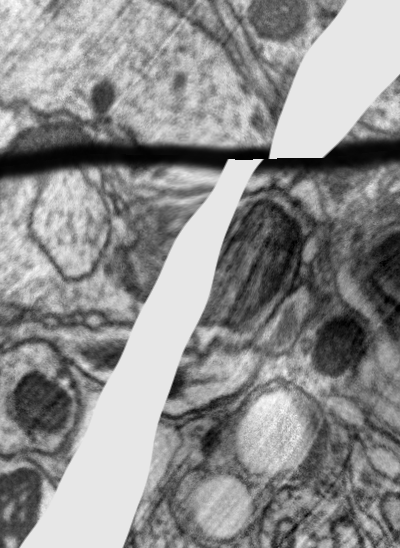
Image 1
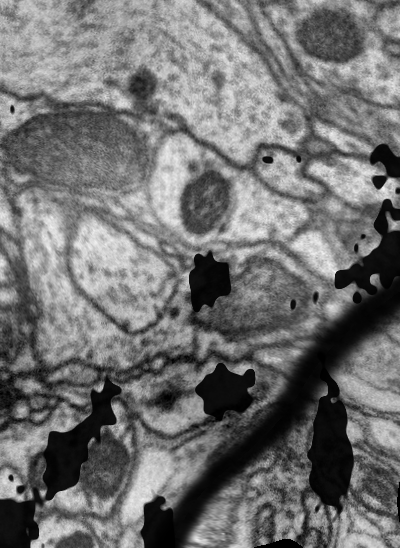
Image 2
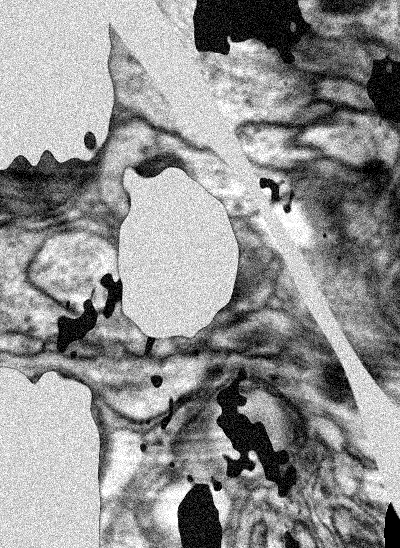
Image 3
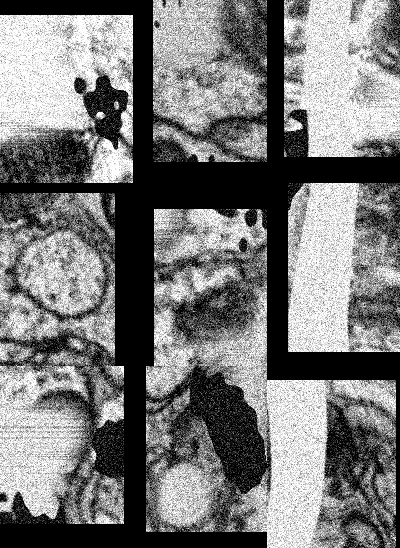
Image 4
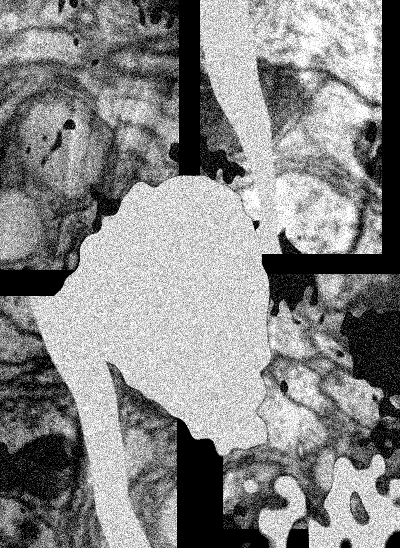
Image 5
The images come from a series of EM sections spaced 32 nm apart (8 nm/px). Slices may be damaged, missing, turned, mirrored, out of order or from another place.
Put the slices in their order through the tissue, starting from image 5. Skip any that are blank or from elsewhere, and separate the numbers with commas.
5, 4, 3, 2, 1

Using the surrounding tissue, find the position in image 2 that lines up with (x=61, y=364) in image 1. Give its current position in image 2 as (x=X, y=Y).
(x=128, y=421)

